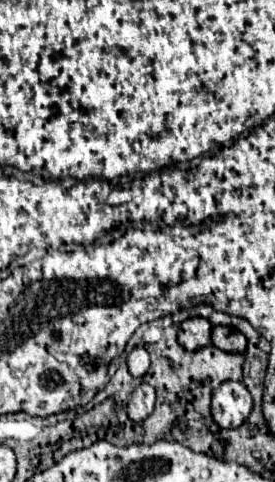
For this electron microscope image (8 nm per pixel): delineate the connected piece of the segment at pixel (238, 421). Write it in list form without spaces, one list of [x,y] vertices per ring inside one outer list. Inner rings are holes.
[[[225,381],[213,391],[211,411],[217,425],[225,429],[237,429],[245,423],[253,409],[253,399],[247,387],[239,381]]]

